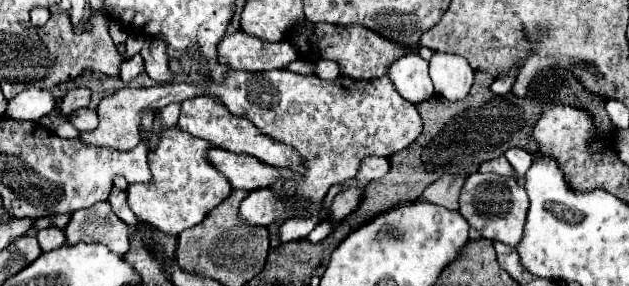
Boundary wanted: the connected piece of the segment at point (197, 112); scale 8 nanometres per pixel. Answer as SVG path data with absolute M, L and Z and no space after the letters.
M195 97L195 99L183 101L183 109L181 109L181 117L179 117L177 125L179 125L179 129L183 129L183 131L187 131L187 133L191 133L199 139L209 141L215 147L221 147L221 149L227 149L227 151L233 151L233 153L251 155L265 165L285 167L285 169L291 169L295 173L305 171L303 157L293 147L289 147L285 143L277 143L275 139L263 135L249 119L243 119L239 115L231 115L229 109L223 103L219 103L211 97Z

